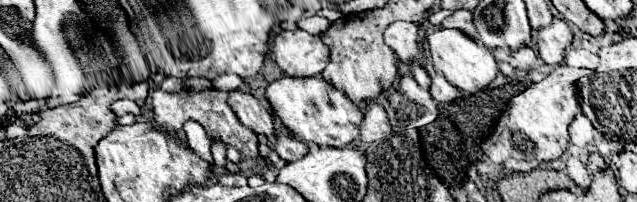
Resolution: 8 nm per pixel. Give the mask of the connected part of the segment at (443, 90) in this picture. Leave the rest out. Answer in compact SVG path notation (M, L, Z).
M430 60L424 64L424 68L426 68L426 72L428 72L430 78L432 78L430 94L432 94L432 98L434 98L436 102L452 102L452 100L458 98L458 88L454 88L452 84L448 84L448 80L434 70L434 66L432 66Z

